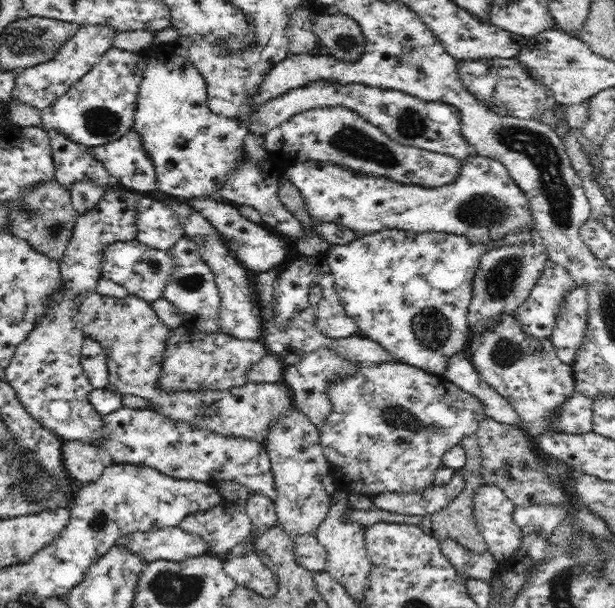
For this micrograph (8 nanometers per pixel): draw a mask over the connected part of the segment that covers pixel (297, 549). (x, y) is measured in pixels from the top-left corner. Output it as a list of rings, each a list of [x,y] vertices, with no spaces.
[[[303,534],[294,540],[291,549],[296,557],[296,562],[313,573],[325,570],[327,563],[327,550],[320,544],[316,535]]]

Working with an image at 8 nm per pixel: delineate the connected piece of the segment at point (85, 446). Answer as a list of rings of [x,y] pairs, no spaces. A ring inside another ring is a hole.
[[[63,440],[62,462],[73,480],[87,484],[100,478],[105,467],[97,449],[89,441]]]

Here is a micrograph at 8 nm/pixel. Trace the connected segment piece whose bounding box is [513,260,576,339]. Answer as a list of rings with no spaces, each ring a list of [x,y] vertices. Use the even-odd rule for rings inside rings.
[[[549,260],[529,297],[513,313],[522,331],[532,338],[549,338],[564,296],[575,285],[566,268]]]

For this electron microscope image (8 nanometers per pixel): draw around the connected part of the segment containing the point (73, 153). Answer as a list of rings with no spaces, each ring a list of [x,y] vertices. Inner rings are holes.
[[[49,132],[52,150],[52,162],[55,168],[55,180],[72,189],[74,184],[84,180],[94,181],[108,189],[114,189],[117,182],[108,173],[100,161],[94,159],[91,148],[73,142],[64,134]]]

